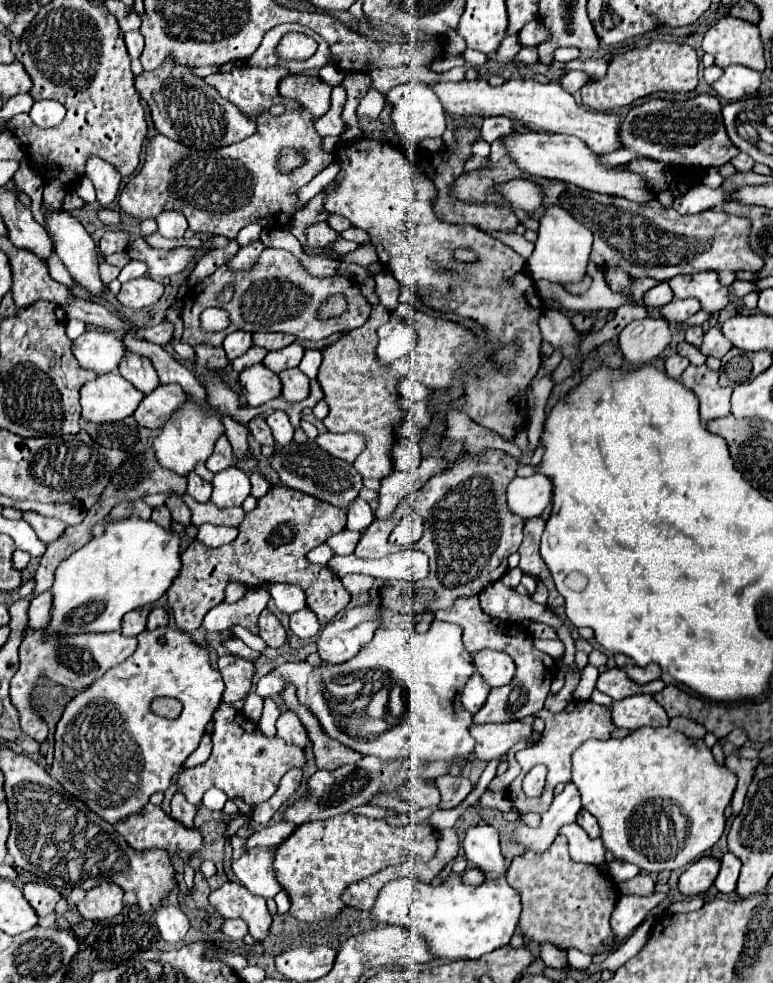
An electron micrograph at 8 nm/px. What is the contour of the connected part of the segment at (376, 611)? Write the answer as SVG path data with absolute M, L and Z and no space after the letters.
M377 580L377 584L373 584L373 588L369 590L369 600L363 606L355 606L355 608L347 608L343 612L343 616L333 618L319 634L317 640L317 652L321 656L323 662L327 664L343 664L345 660L351 660L353 656L357 656L357 652L361 648L365 648L365 644L369 644L369 640L373 638L375 630L381 628L381 610L383 610L383 592L387 588L385 580Z

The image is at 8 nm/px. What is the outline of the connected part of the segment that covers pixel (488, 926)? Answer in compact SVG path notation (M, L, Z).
M413 876L387 882L369 910L369 920L387 926L403 926L415 936L421 936L435 960L481 958L501 946L507 946L521 914L521 896L507 884L505 878L487 878L479 886L463 884L459 876L433 886L419 882Z

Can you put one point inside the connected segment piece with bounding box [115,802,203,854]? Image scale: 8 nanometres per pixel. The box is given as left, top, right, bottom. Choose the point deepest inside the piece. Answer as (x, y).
(151, 828)

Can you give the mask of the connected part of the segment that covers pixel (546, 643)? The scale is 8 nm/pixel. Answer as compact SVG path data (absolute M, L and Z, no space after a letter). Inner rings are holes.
M535 640L535 648L539 648L541 652L545 652L545 654L549 654L551 658L561 658L563 656L563 644L561 644L561 640Z

